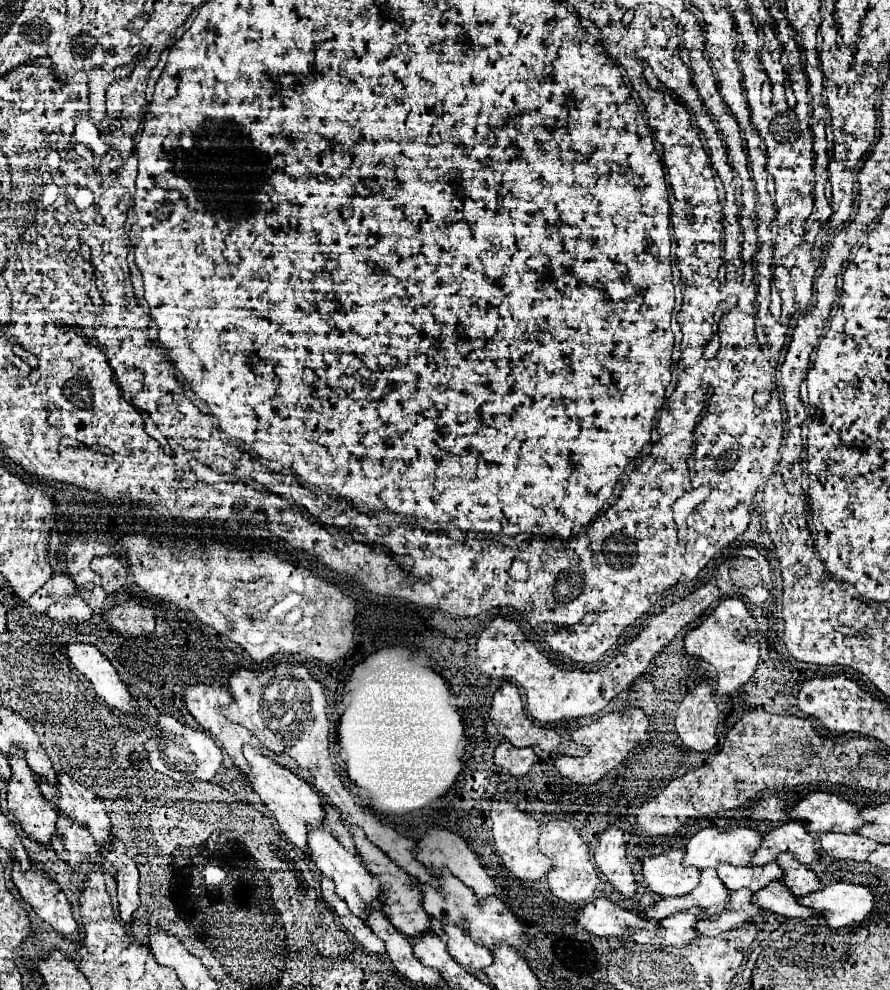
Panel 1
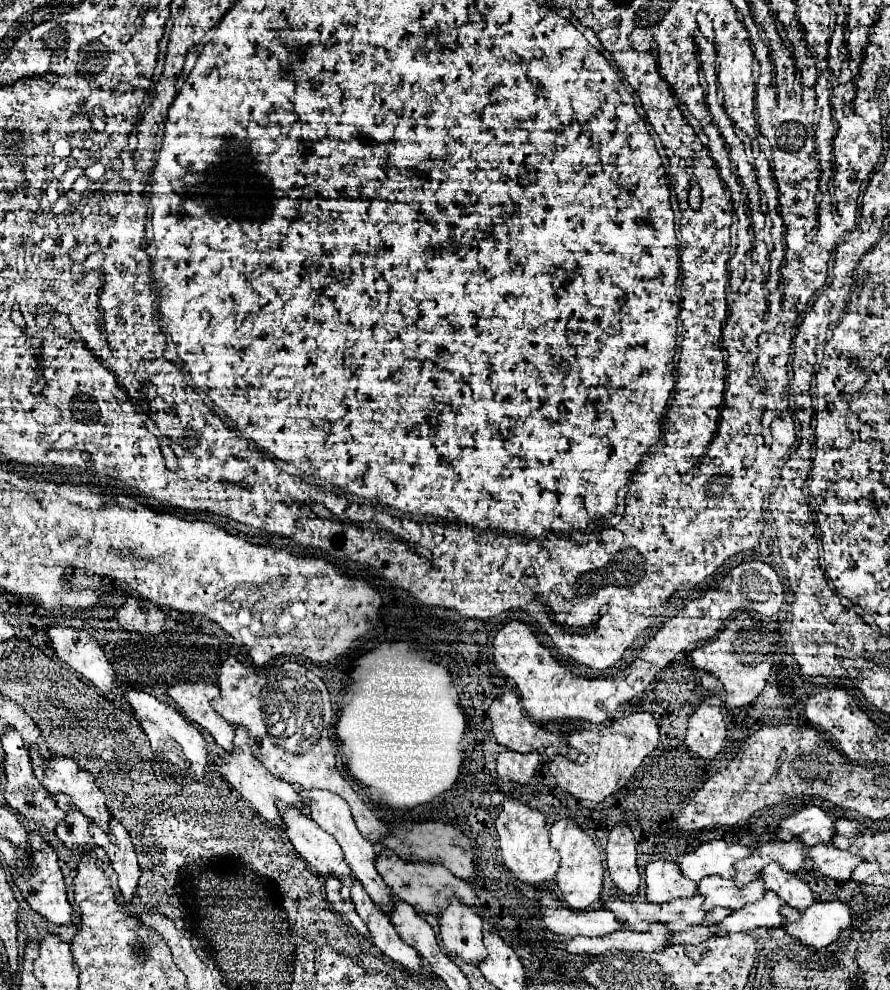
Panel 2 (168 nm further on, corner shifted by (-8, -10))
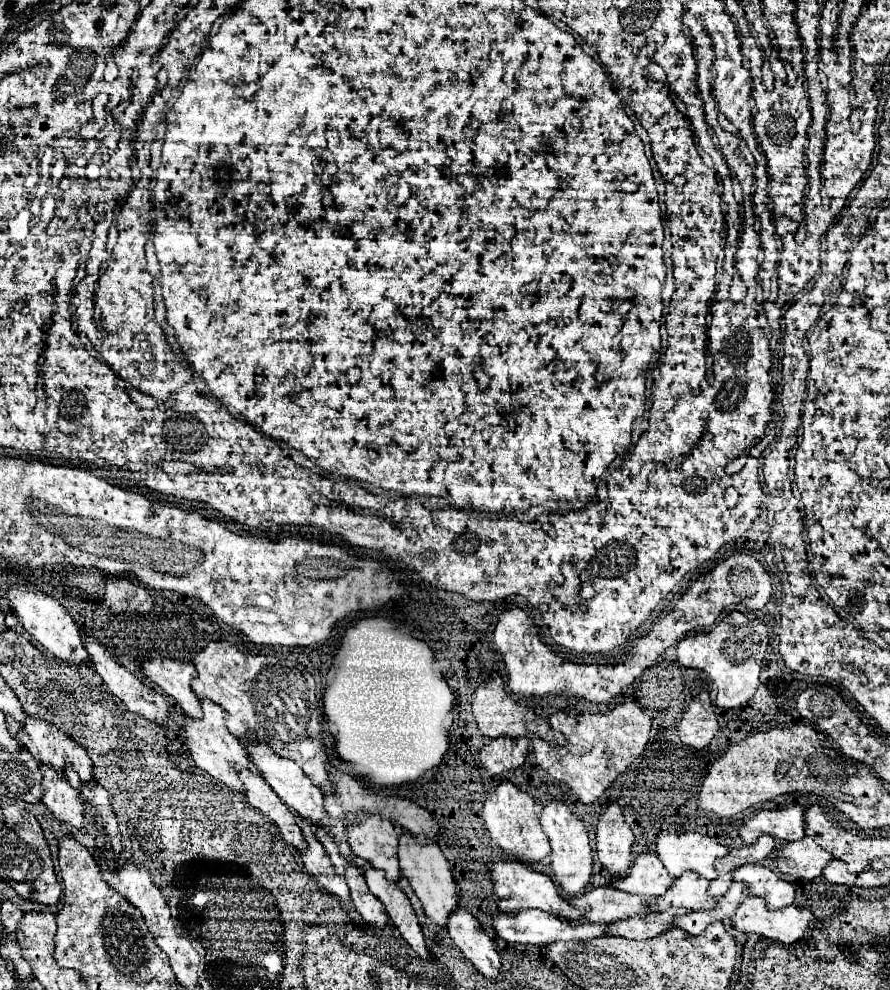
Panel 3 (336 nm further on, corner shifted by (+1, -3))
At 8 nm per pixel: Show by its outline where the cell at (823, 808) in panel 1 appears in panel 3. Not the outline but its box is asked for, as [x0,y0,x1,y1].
[738,805,806,843]

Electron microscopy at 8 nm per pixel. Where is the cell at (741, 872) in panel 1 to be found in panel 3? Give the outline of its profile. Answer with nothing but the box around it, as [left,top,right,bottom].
[656,871,718,911]

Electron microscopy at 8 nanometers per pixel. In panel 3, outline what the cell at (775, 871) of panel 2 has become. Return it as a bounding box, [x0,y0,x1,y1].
[732,863,794,909]

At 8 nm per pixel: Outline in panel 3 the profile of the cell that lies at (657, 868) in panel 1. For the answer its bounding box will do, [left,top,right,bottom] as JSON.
[612,853,674,897]

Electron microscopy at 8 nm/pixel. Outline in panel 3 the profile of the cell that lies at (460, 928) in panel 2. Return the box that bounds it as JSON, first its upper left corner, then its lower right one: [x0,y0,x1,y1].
[398,829,460,927]

